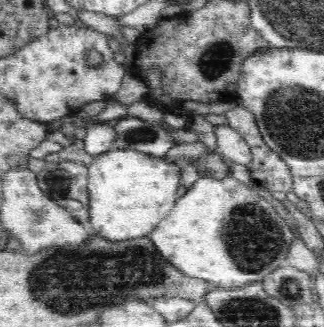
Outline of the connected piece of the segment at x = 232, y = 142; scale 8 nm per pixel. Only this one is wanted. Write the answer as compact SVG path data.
M215 125L214 133L218 146L217 152L224 157L226 162L241 164L245 167L251 164L253 156L250 146L237 130L229 125Z

